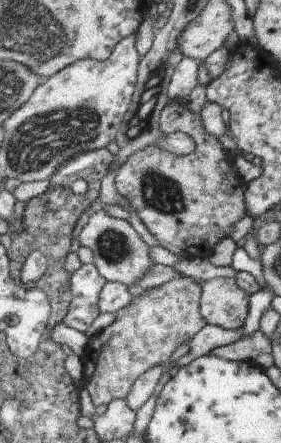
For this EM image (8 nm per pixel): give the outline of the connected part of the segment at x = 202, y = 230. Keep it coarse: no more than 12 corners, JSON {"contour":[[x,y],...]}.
{"contour":[[187,100],[116,176],[136,219],[179,258],[208,256],[249,215],[232,155]]}

